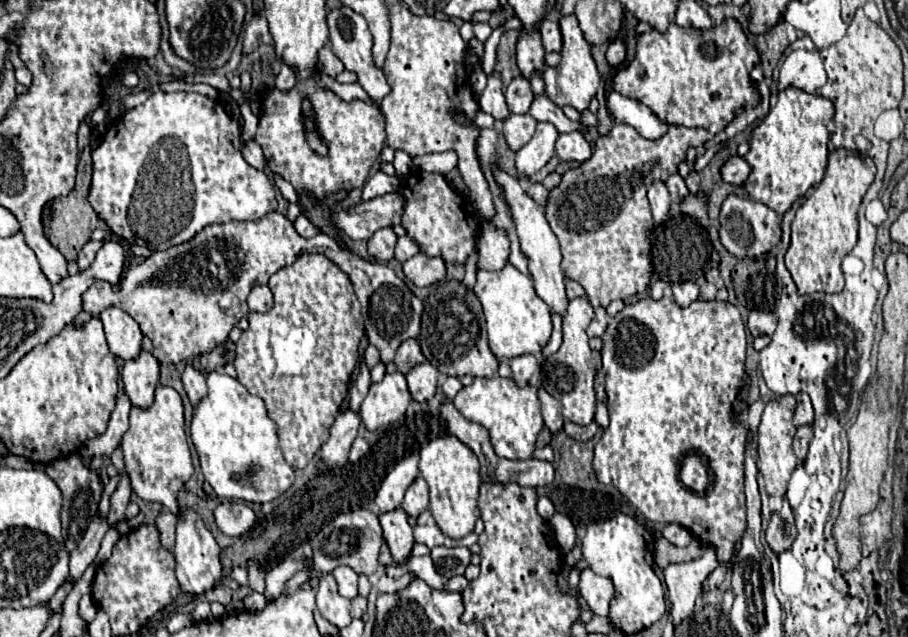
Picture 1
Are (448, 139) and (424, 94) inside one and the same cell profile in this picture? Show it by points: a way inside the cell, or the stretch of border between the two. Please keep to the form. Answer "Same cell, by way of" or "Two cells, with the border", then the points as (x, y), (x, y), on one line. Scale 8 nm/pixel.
Same cell, by way of (429, 121)

